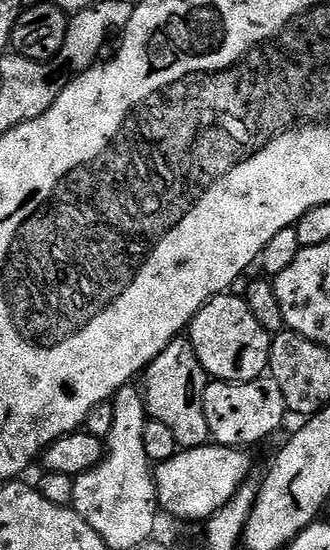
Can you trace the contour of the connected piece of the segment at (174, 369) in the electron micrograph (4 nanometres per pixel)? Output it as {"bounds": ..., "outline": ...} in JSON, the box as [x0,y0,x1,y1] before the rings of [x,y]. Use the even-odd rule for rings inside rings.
{"bounds":[143,336,210,449],"outline":[[[188,336],[176,337],[160,355],[149,364],[143,374],[143,392],[145,394],[145,411],[152,420],[164,423],[175,434],[181,449],[194,449],[200,445],[210,444],[207,415],[203,411],[203,395],[210,383],[210,376],[206,373],[203,363],[199,363],[199,355],[195,355],[195,347],[189,342]]]}

